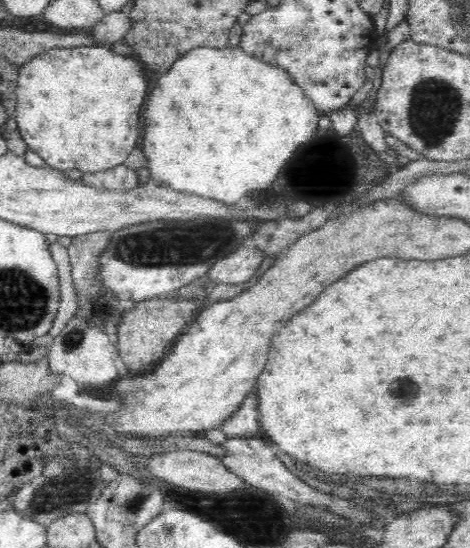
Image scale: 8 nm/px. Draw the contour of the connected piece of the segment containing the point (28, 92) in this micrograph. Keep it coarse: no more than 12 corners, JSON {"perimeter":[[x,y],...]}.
{"perimeter":[[103,46],[18,73],[16,123],[47,165],[121,165],[149,70]]}

